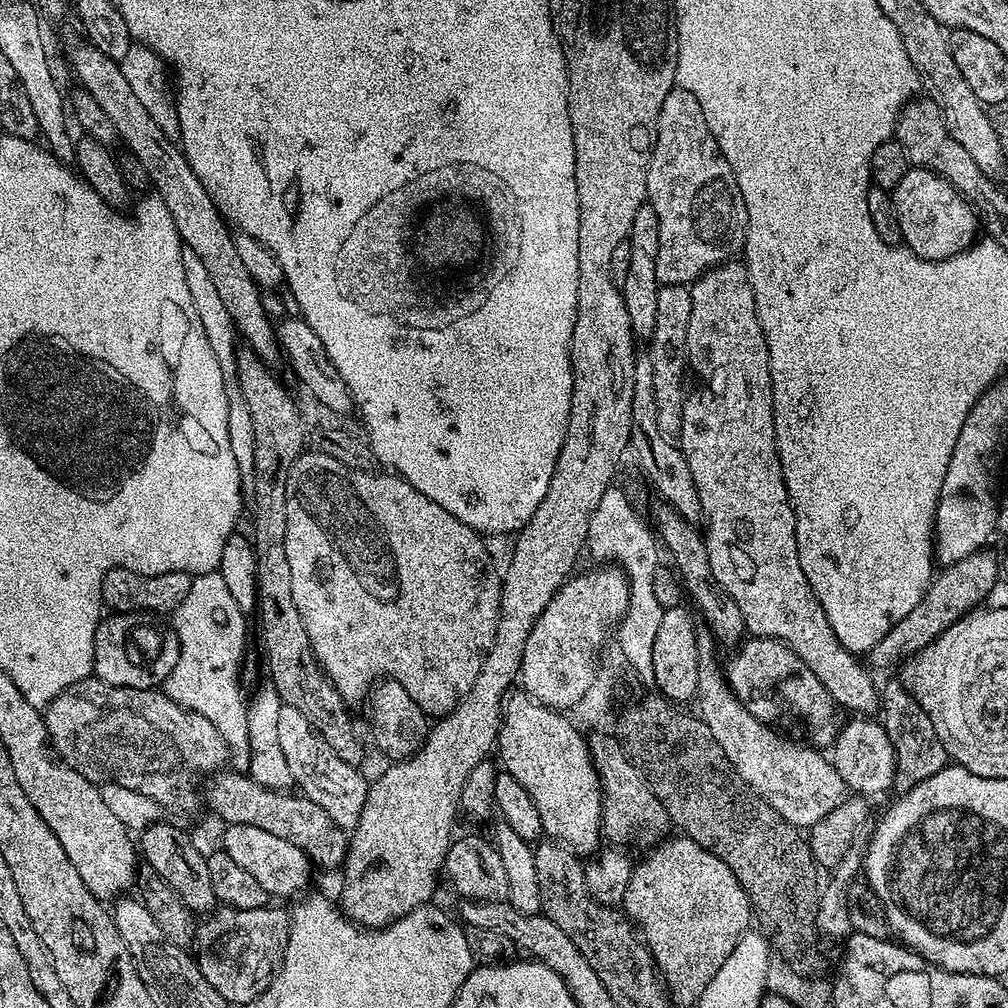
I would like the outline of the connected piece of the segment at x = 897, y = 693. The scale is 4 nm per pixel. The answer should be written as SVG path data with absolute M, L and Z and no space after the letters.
M899 679L892 680L882 688L882 723L896 755L895 787L901 793L909 792L918 782L938 774L938 770L949 767L948 751L942 746L934 730L934 722L922 710L922 706L909 694Z

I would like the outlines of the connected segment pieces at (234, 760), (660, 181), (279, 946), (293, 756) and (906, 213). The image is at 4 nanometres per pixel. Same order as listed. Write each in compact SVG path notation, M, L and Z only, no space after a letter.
M204 570L192 576L186 602L171 613L170 627L180 643L178 666L170 670L162 691L175 704L202 714L218 730L228 747L230 764L237 773L247 773L250 762L248 704L240 694L240 659L244 656L246 613L234 602L219 571Z
M674 87L666 94L666 102L662 102L646 186L647 203L652 205L654 214L658 214L656 276L661 285L691 285L702 273L733 259L743 249L748 229L746 202L734 178L734 170L730 170L730 162L726 162L722 150L718 150L718 142L714 142L714 134L710 134L710 126L706 126L706 114L702 114L702 106L698 106L698 98L694 98L690 90Z
M220 906L196 925L195 962L206 982L210 982L210 986L214 986L214 990L218 990L229 1005L247 1006L250 1001L258 999L272 983L272 977L284 958L290 916L285 909L283 912L280 908L272 907L238 910Z
M281 704L278 710L278 739L282 745L282 755L286 758L286 766L290 766L290 774L295 787L310 802L322 806L337 828L351 830L356 827L358 818L362 814L362 806L366 806L366 794L369 781L364 780L361 769L355 764L342 762L330 746L306 722L305 716L294 706Z
M919 166L909 167L902 182L898 182L898 186L891 189L891 194L894 206L898 210L898 226L902 226L902 241L908 251L916 256L920 256L923 260L945 260L959 252L967 252L976 243L978 239L976 209L954 185L946 182L946 178L942 178L937 172Z

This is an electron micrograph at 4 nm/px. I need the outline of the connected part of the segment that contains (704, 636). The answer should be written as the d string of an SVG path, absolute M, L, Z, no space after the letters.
M700 630L696 633L696 645L698 646L698 686L696 687L695 699L701 700L704 707L704 716L712 727L712 732L720 744L724 745L724 751L728 752L731 766L734 766L738 774L752 788L754 794L760 795L762 799L770 804L786 820L799 830L810 830L821 822L826 814L830 814L839 803L846 797L846 789L842 778L838 778L838 770L832 765L831 759L823 751L815 747L799 748L792 740L779 736L775 727L769 726L765 721L754 718L746 706L742 706L740 699L732 693L728 687L725 669L722 660L716 657L718 641L711 632Z

